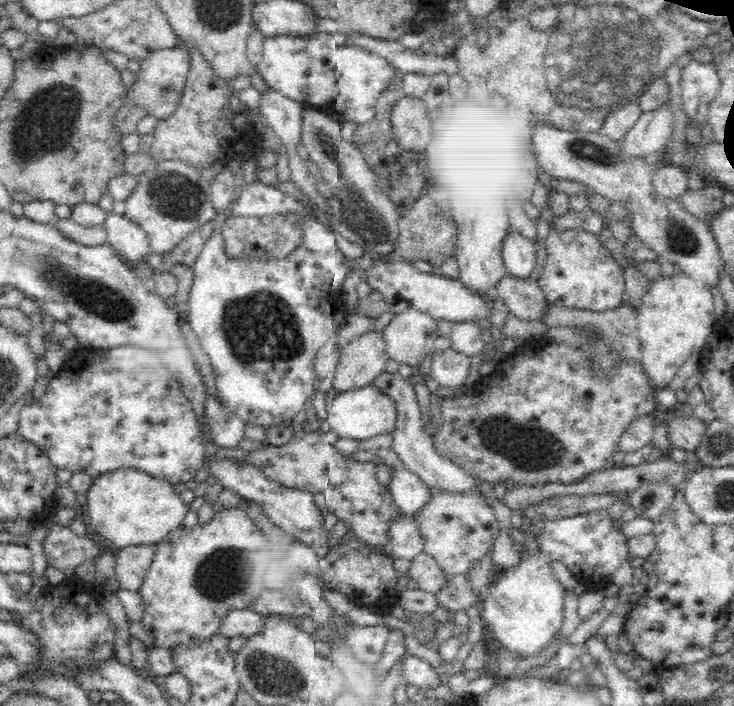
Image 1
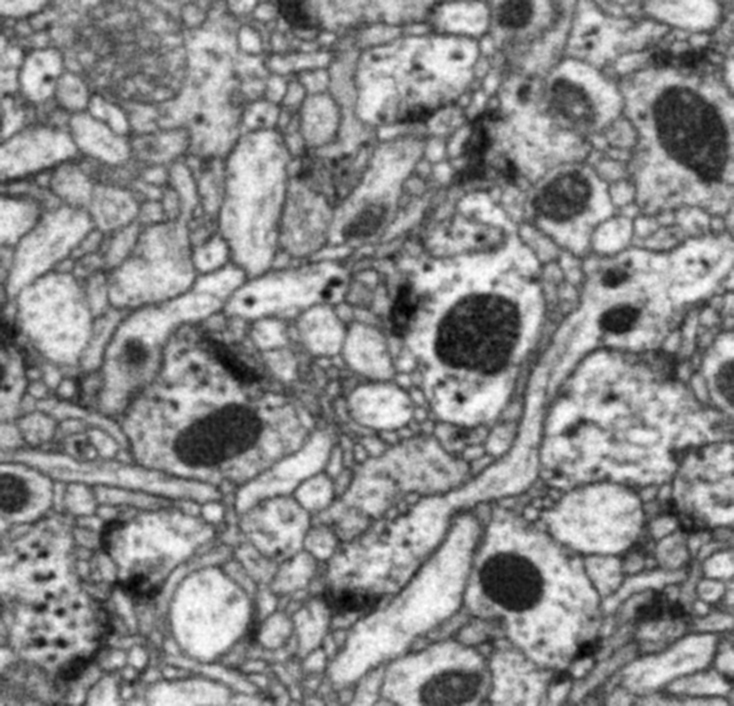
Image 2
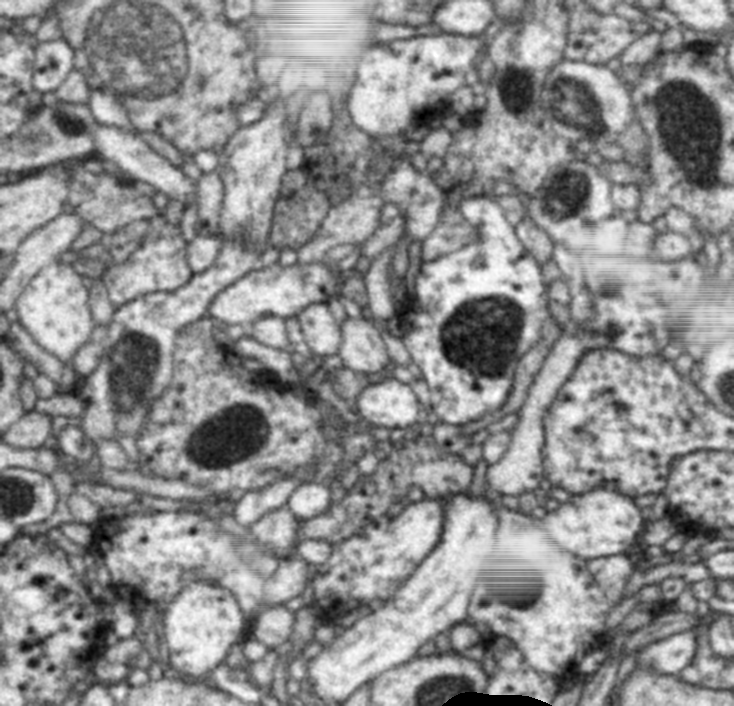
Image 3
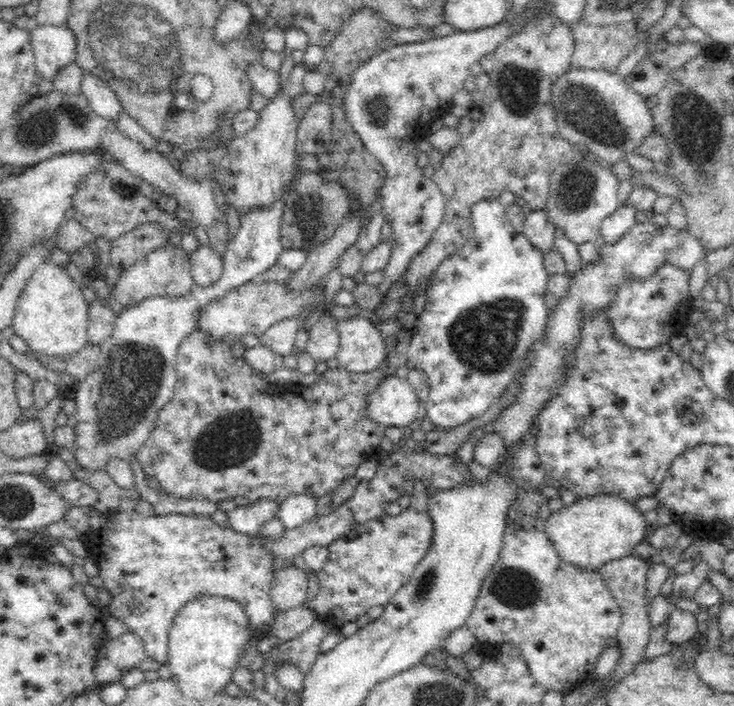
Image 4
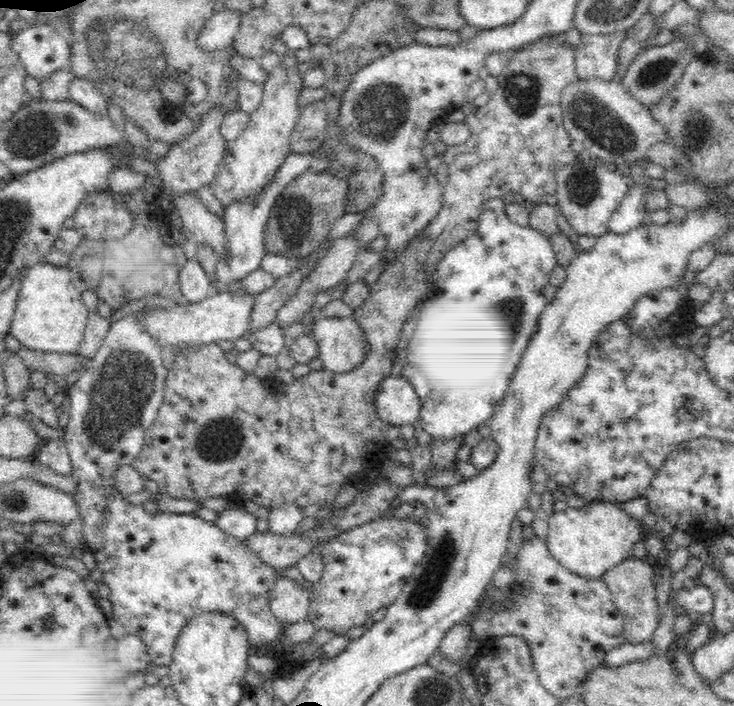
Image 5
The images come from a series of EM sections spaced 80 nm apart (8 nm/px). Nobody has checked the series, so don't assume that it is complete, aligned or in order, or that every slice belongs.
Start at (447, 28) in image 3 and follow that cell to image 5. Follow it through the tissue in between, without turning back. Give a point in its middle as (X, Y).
(486, 9)

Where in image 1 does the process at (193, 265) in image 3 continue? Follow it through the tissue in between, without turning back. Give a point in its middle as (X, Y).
(518, 254)

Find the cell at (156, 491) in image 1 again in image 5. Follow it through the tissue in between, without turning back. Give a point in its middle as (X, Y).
(587, 542)

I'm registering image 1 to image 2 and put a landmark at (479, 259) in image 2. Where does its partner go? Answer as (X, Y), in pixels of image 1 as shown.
(254, 253)

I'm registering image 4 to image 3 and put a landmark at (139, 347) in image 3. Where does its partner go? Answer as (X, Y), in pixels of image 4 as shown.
(140, 353)

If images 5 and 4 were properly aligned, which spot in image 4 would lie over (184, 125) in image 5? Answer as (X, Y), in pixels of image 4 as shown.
(190, 122)

